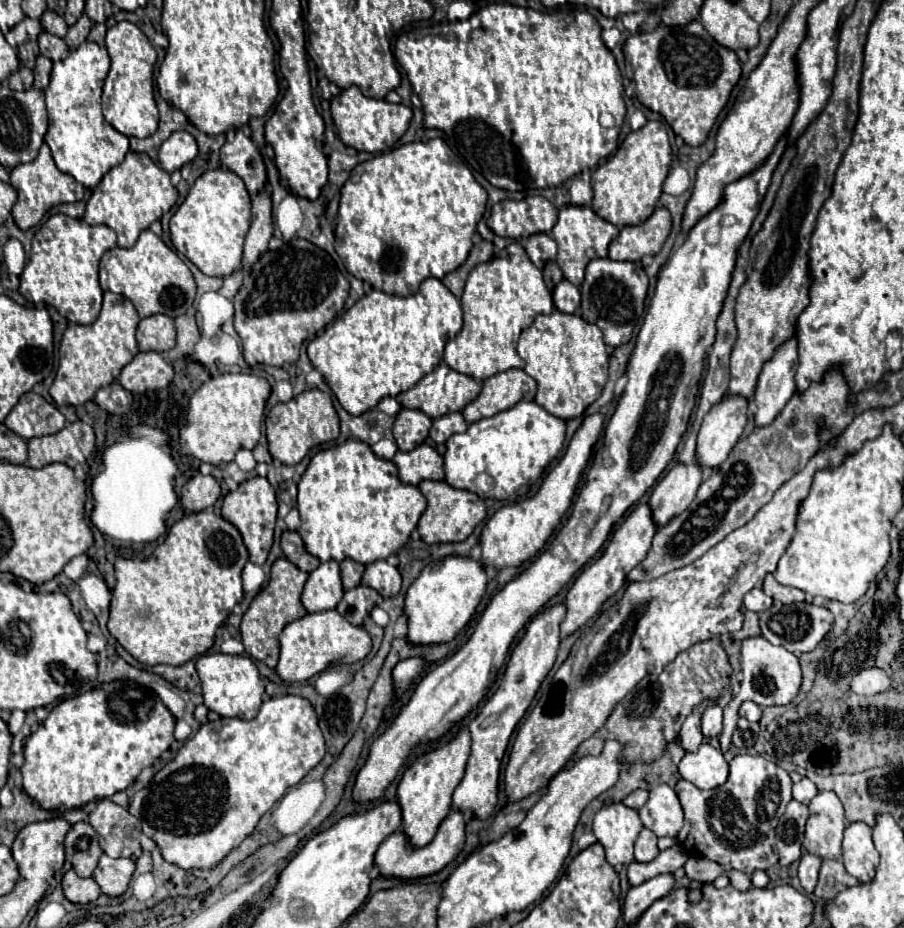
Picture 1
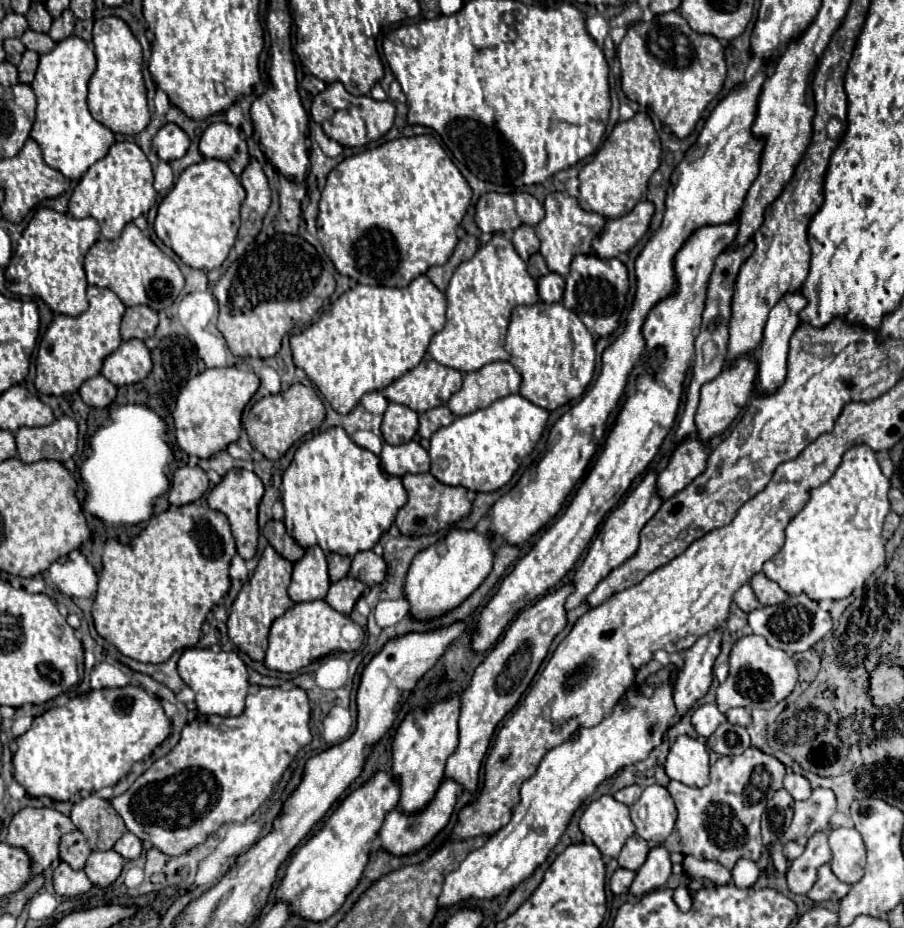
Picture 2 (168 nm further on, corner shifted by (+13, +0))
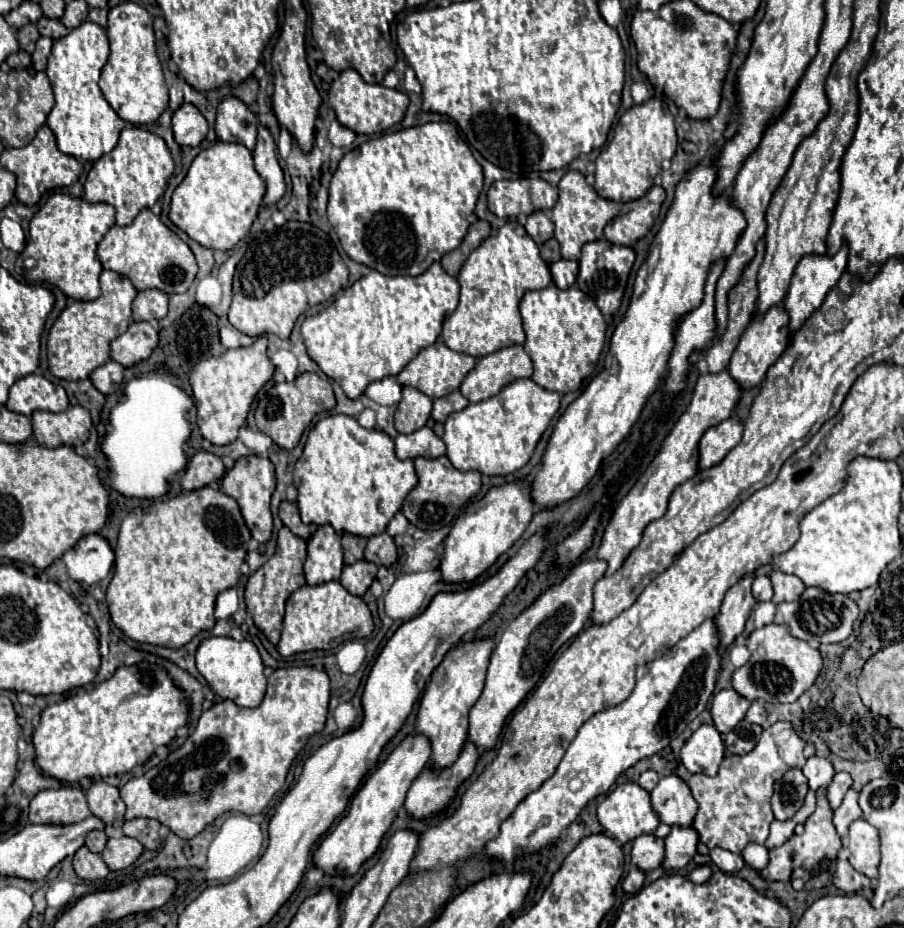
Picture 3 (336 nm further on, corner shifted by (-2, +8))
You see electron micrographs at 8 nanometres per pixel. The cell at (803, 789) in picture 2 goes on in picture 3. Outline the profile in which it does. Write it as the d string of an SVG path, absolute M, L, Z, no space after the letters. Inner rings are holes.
M815 755L815 757L807 759L807 763L803 767L803 775L807 777L811 791L817 791L817 789L827 787L831 783L835 771L827 759L821 759Z

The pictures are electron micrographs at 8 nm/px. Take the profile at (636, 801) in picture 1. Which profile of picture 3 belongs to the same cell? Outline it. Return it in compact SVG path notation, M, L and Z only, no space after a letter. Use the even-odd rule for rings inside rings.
M645 771L641 777L639 777L639 781L637 781L637 785L639 787L643 787L645 791L653 791L653 787L659 783L659 775L655 773L655 771Z

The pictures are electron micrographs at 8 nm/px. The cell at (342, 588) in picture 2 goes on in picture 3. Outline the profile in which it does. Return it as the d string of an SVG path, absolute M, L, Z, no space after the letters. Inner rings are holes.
M365 559L359 561L359 563L353 563L353 565L347 565L343 569L343 575L339 579L339 583L351 593L351 595L357 595L357 597L363 597L365 591L371 587L373 579L377 577L377 567L375 563L367 563Z

